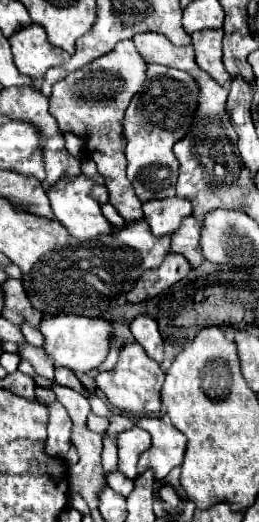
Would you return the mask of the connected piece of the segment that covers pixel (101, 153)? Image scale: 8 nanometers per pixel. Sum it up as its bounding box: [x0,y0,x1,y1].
[49,40,147,222]

